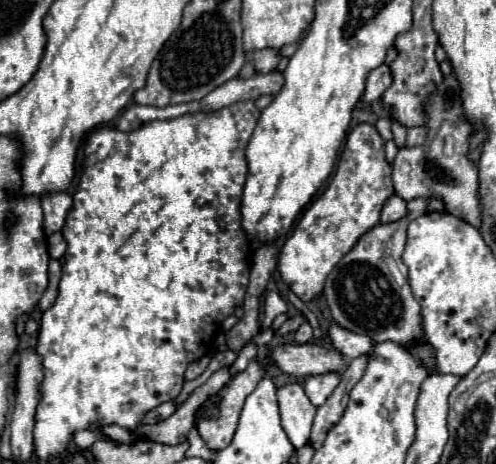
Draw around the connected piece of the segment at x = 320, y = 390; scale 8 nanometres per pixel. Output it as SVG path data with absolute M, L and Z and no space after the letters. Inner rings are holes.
M329 372L329 374L321 374L321 376L309 376L305 378L305 394L309 396L309 400L313 402L313 406L321 406L337 388L339 384L339 374Z

